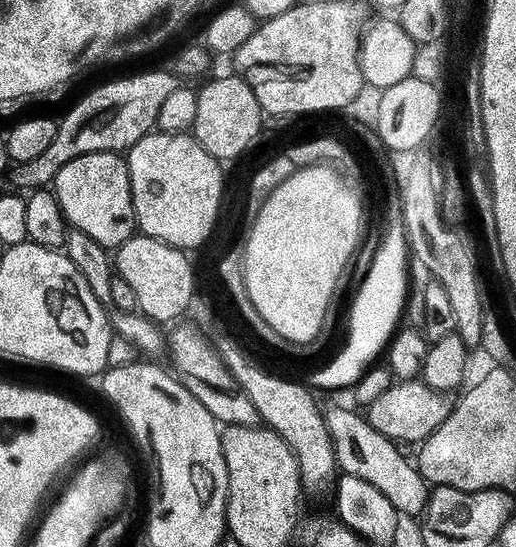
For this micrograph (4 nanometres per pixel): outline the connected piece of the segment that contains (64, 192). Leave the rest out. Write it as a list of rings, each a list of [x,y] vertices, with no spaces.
[[[95,152],[75,157],[59,169],[51,187],[63,209],[65,222],[70,228],[87,233],[87,237],[95,237],[99,245],[116,249],[135,233],[137,218],[133,212],[129,165],[118,152]]]

